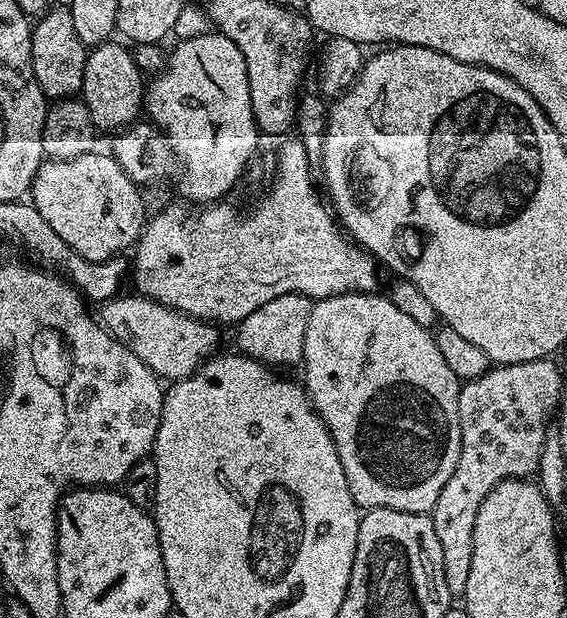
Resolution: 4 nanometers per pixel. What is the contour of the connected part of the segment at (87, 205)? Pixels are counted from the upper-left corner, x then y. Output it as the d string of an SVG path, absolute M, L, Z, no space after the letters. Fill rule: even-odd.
M94 152L75 156L71 160L55 160L54 158L42 161L41 166L33 177L31 191L31 205L51 224L55 236L63 240L83 260L102 262L108 258L115 258L126 253L125 249L132 247L141 232L145 228L147 213L145 214L145 202L141 199L138 183L132 182L119 168L119 164L113 159L112 153Z

